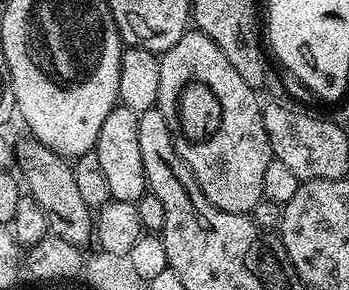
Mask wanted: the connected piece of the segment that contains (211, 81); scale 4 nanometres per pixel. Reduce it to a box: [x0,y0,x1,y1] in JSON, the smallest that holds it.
[156,28,273,214]

